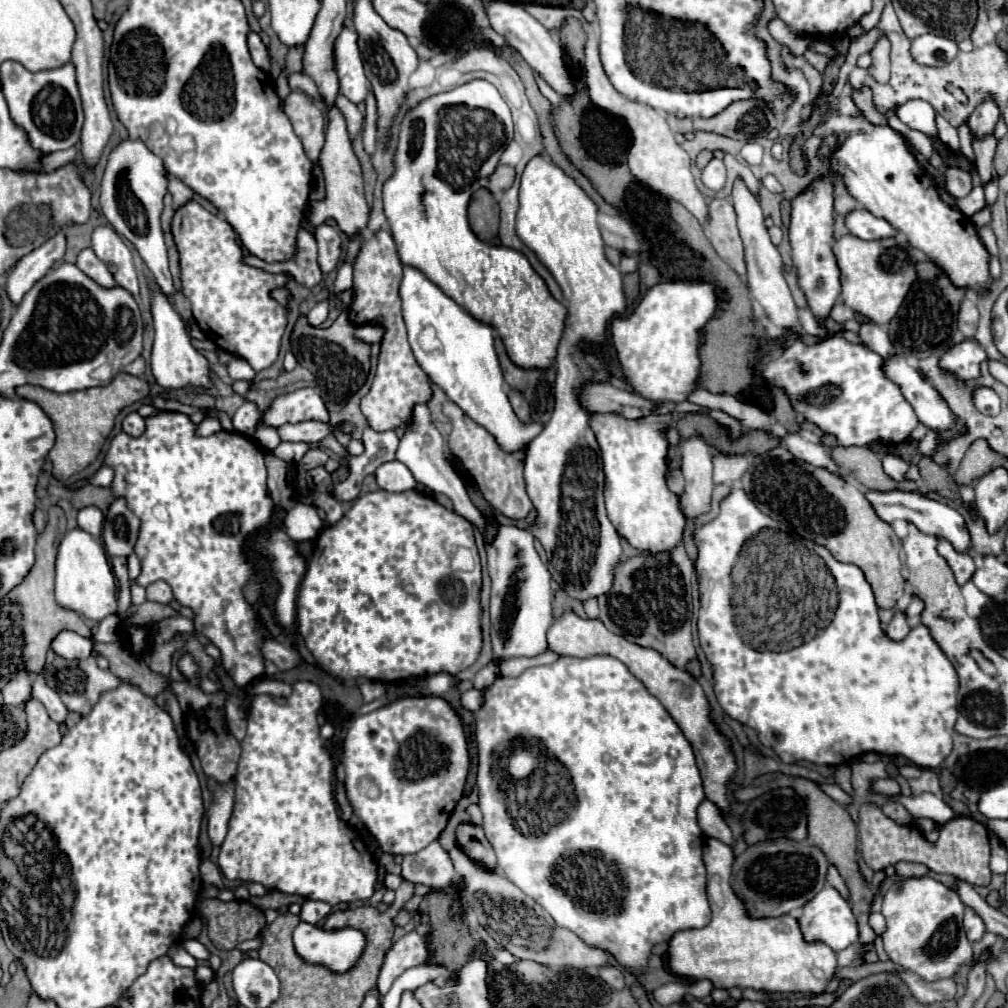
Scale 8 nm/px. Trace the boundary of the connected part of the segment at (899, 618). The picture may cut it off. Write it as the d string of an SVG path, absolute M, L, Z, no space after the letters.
M897 611L897 613L893 615L893 619L891 619L891 623L889 623L887 629L885 629L885 633L887 633L893 641L901 641L909 631L911 631L911 627L909 627L907 615L905 615L903 611Z

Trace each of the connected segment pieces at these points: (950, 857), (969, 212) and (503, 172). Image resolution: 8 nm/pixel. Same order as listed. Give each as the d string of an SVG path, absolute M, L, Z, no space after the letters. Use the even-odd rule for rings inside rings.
M861 805L859 807L859 837L861 837L861 855L865 863L879 871L899 861L915 861L925 863L935 873L949 873L959 881L967 881L975 887L987 887L991 881L989 869L989 831L983 823L971 817L955 817L941 827L939 841L931 843L925 839L923 831L913 825L899 825L875 805Z
M973 169L971 175L973 175L973 179L975 179L975 189L973 189L973 193L969 193L965 198L955 199L957 209L963 211L967 217L973 217L975 213L979 213L979 211L985 209L983 189L981 189L981 185L977 185L977 169Z
M499 165L497 171L485 179L485 187L491 191L491 193L501 193L505 189L509 189L515 181L515 169L513 167L507 167L507 165Z

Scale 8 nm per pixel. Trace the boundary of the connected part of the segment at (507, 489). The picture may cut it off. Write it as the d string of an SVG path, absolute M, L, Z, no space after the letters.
M453 401L443 403L443 413L449 417L453 431L449 435L449 447L455 457L463 463L463 467L473 475L477 481L483 497L505 517L511 519L525 519L529 511L533 509L533 503L525 491L525 479L523 479L523 465L525 465L525 451L507 453L501 449L497 439L479 423L475 423L469 415L461 411L461 407Z

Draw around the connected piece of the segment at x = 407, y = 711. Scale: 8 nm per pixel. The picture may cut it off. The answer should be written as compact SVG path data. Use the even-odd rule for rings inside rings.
M403 697L403 699L397 699L385 707L379 707L375 709L373 713L367 713L367 715L359 715L351 727L349 727L349 733L345 737L345 743L343 743L343 755L341 755L341 761L345 765L345 789L347 789L347 797L353 805L353 811L355 815L363 821L363 825L371 831L371 835L379 841L379 847L385 851L385 853L391 853L391 855L409 855L409 853L417 853L421 849L425 849L431 841L435 841L441 831L445 829L455 805L459 803L461 795L463 795L463 787L465 787L465 779L467 779L467 771L469 771L469 753L467 753L467 741L465 741L465 733L463 733L463 725L461 725L461 719L459 715L455 713L455 709L441 697ZM363 777L369 777L373 779L373 783L379 787L379 797L371 799L367 793L363 793L363 789L357 785Z

